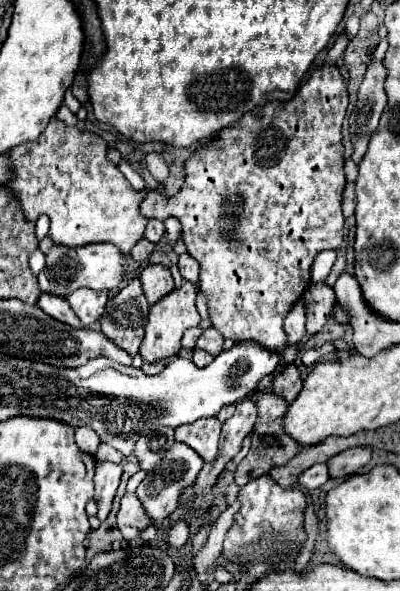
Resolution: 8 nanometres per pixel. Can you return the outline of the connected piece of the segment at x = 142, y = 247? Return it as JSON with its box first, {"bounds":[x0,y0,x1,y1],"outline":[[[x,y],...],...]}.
{"bounds":[129,239,155,263],"outline":[[[141,239],[141,241],[137,241],[137,245],[129,251],[129,255],[131,255],[131,259],[135,259],[135,261],[139,261],[139,263],[145,263],[145,261],[151,257],[153,249],[155,249],[153,243],[149,243],[147,239]]]}

